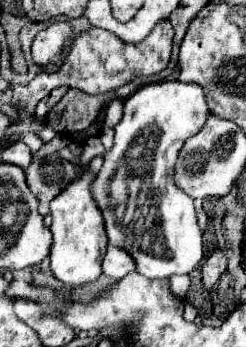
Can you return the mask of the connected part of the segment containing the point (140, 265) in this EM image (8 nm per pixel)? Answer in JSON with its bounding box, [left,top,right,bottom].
[91,80,207,278]

